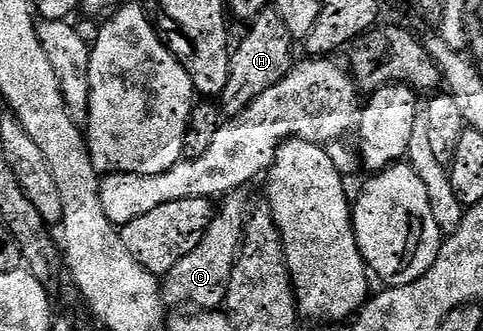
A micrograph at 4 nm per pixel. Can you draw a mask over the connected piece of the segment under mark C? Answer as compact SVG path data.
M235 191L221 198L200 243L166 274L164 293L169 300L171 297L174 301L187 301L188 304L195 305L193 308L198 311L214 311L225 302L226 288L242 246L243 229L248 216L244 194L245 192Z

